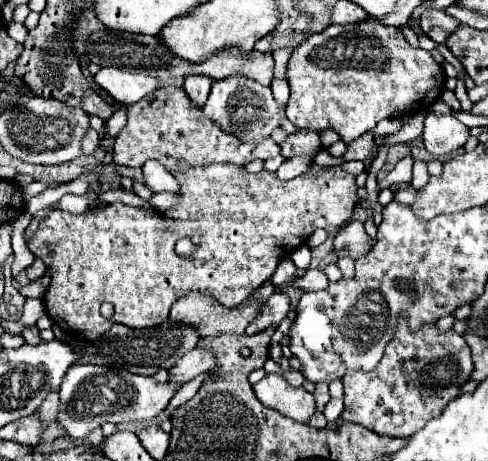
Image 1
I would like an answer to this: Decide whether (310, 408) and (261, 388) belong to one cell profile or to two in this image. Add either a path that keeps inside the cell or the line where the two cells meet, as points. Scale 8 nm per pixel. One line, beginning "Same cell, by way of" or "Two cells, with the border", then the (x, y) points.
Same cell, by way of (285, 398)

